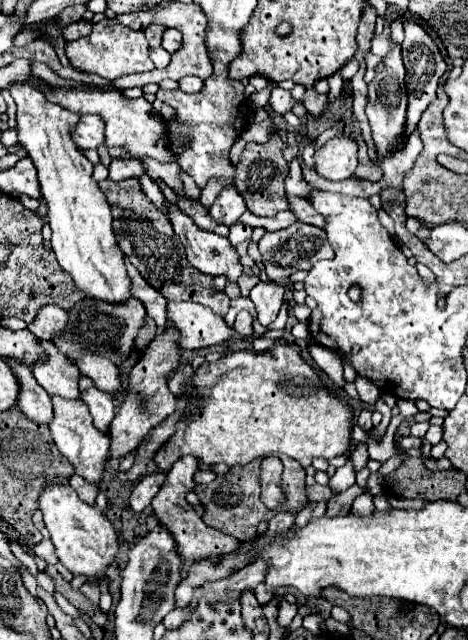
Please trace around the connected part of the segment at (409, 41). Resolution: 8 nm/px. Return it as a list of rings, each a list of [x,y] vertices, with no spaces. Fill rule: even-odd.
[[[404,20],[404,32],[406,32],[406,38],[402,42],[402,56],[404,56],[404,66],[406,66],[406,90],[408,90],[408,110],[406,110],[408,114],[406,116],[406,140],[408,140],[408,136],[416,130],[418,120],[422,112],[426,110],[426,106],[436,100],[438,84],[442,76],[446,74],[448,66],[440,54],[440,48],[432,48],[434,42],[420,24],[412,20]]]

